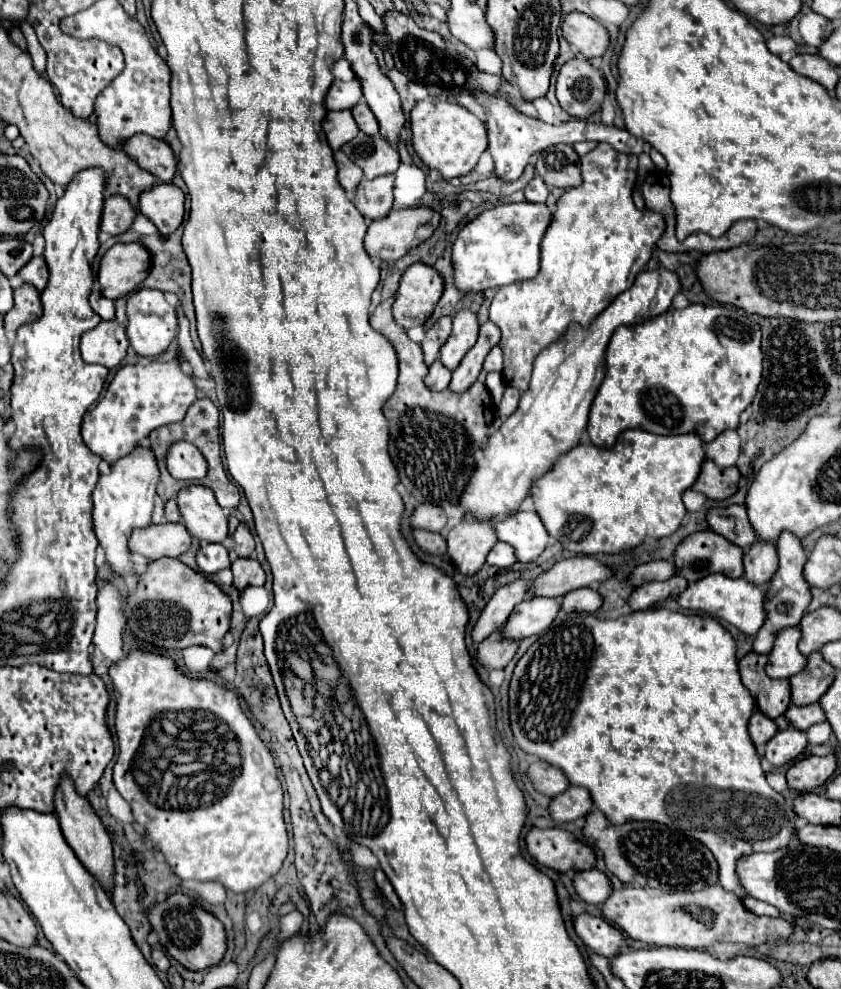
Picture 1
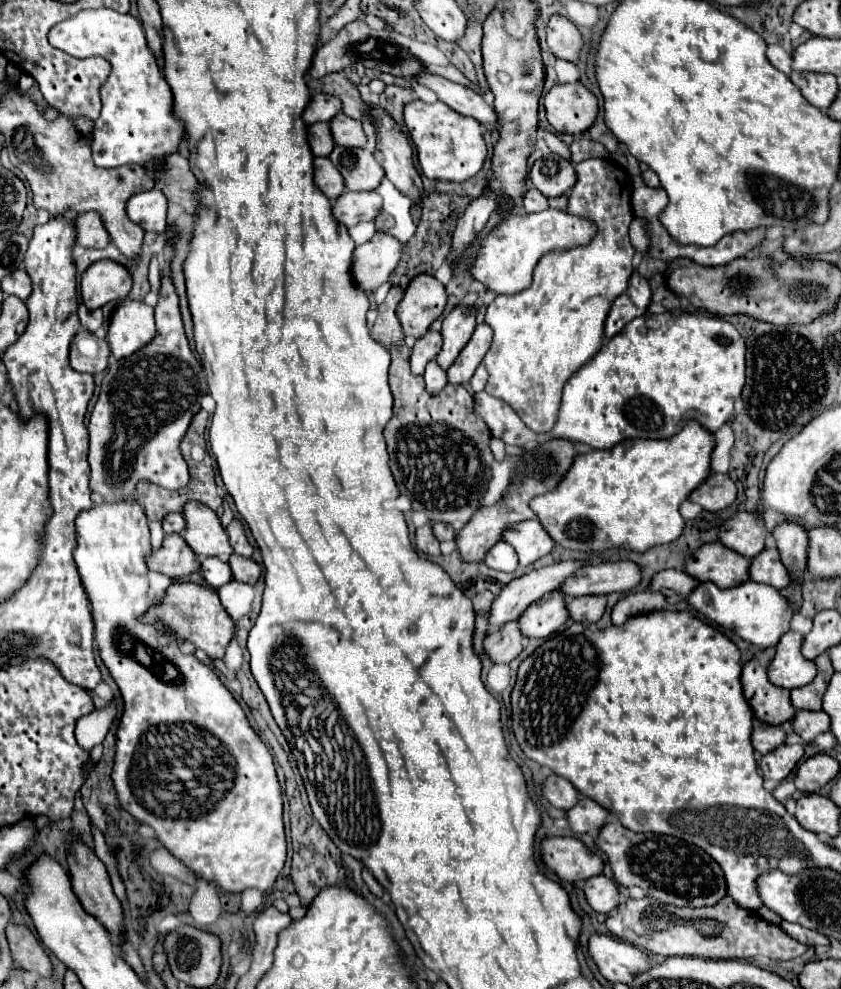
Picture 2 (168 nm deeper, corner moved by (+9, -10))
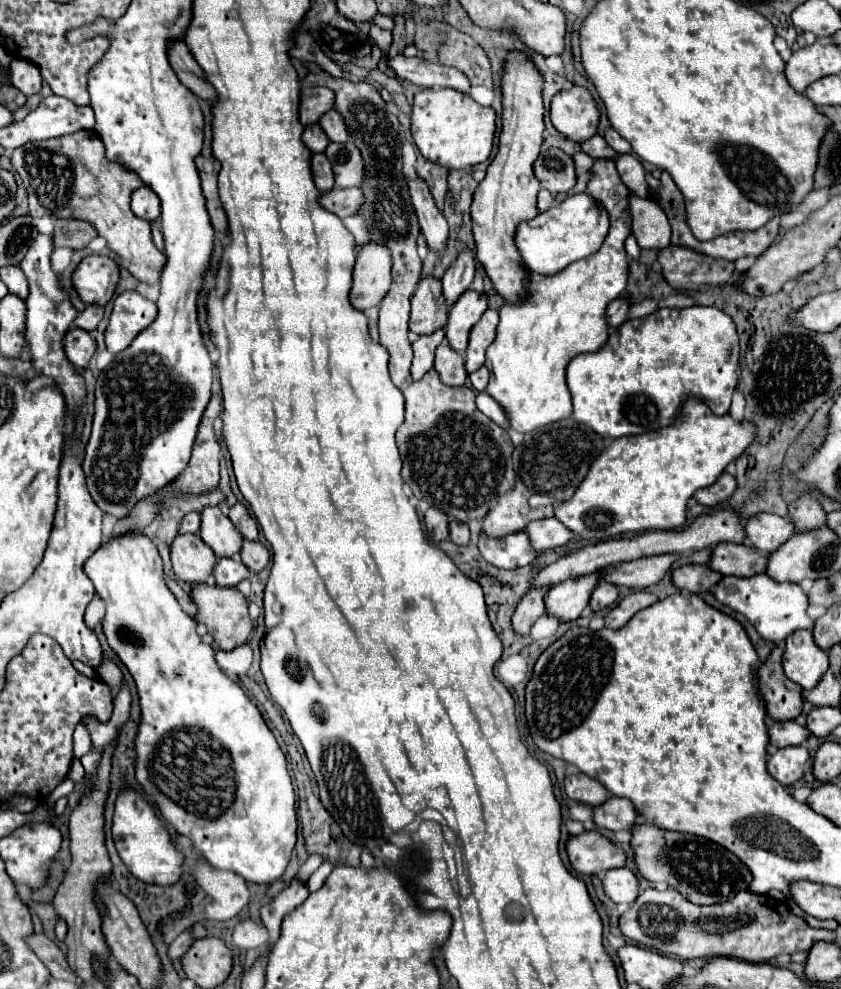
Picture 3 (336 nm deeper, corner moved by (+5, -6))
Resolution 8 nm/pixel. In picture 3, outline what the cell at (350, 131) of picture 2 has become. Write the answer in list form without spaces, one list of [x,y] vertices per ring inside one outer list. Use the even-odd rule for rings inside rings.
[[[326,111],[320,119],[318,119],[318,125],[322,127],[322,131],[328,135],[330,141],[334,143],[344,143],[348,139],[348,131],[346,131],[346,125],[340,117],[338,111]]]

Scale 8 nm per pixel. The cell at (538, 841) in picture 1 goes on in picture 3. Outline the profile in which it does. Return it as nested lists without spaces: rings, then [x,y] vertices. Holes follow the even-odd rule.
[[[584,831],[566,843],[572,867],[582,875],[598,875],[600,871],[626,865],[626,853],[598,831]]]

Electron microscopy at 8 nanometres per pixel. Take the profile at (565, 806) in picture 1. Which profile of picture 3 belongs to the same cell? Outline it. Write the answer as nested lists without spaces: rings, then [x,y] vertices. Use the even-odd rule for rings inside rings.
[[[610,797],[606,803],[596,807],[594,823],[610,831],[630,831],[634,823],[638,823],[638,817],[640,815],[634,803],[630,803],[630,799]]]

